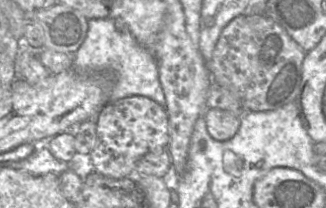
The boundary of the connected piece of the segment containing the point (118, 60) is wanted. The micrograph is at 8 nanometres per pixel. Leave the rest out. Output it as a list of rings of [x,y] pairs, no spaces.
[[[111,18],[88,20],[87,35],[81,47],[75,52],[71,71],[80,76],[109,78],[112,81],[109,102],[133,95],[143,95],[163,107],[166,106],[155,56],[140,45],[130,32],[118,30]]]

